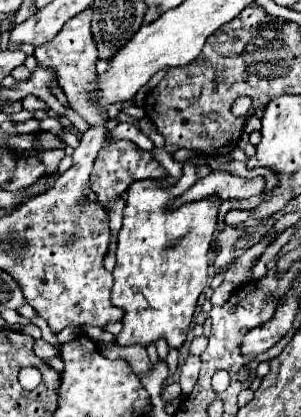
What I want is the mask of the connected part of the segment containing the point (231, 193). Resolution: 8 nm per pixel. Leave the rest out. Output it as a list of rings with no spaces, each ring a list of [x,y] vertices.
[[[215,171],[209,177],[199,179],[191,189],[187,189],[181,197],[177,197],[173,203],[173,207],[179,207],[181,203],[189,203],[189,201],[197,201],[203,197],[219,197],[219,199],[249,199],[249,197],[257,197],[265,191],[265,179],[263,177],[253,177],[253,179],[243,179],[239,175],[231,175],[231,173],[223,173],[223,171]]]

